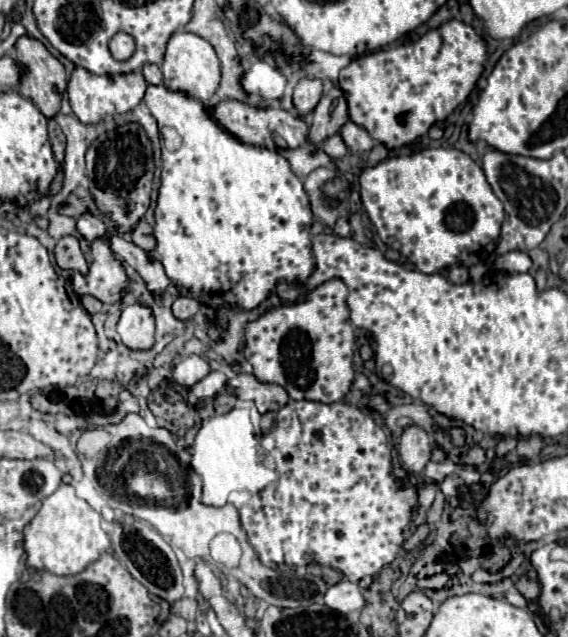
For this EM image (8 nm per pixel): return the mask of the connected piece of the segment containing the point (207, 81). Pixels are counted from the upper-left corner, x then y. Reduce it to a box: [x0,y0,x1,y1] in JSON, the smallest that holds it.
[161,31,221,103]

